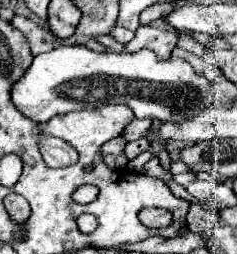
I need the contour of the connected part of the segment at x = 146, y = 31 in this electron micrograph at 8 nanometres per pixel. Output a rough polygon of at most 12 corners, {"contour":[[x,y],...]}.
{"contour":[[141,25],[125,45],[127,51],[151,49],[167,59],[177,35]]}

